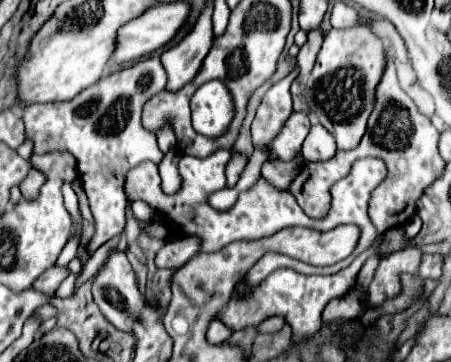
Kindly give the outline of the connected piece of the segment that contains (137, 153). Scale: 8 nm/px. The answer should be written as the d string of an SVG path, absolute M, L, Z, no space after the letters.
M158 57L138 61L132 67L102 77L92 87L84 89L70 101L62 103L38 103L22 109L26 123L26 135L34 139L34 153L46 153L48 149L68 149L76 161L84 191L94 215L94 235L84 245L86 253L94 253L100 245L116 237L124 225L124 175L130 167L142 161L160 163L164 153L156 143L156 135L142 127L140 113L150 95L166 87L166 71Z

